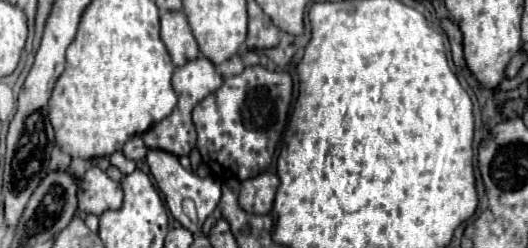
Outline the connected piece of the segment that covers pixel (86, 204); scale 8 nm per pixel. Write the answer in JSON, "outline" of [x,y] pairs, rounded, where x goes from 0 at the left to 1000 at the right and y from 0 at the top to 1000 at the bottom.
{"outline":[[[172,673],[157,714],[150,754],[150,843],[161,859],[191,867],[206,843],[222,843],[233,819],[229,746],[206,722],[188,673]]]}

